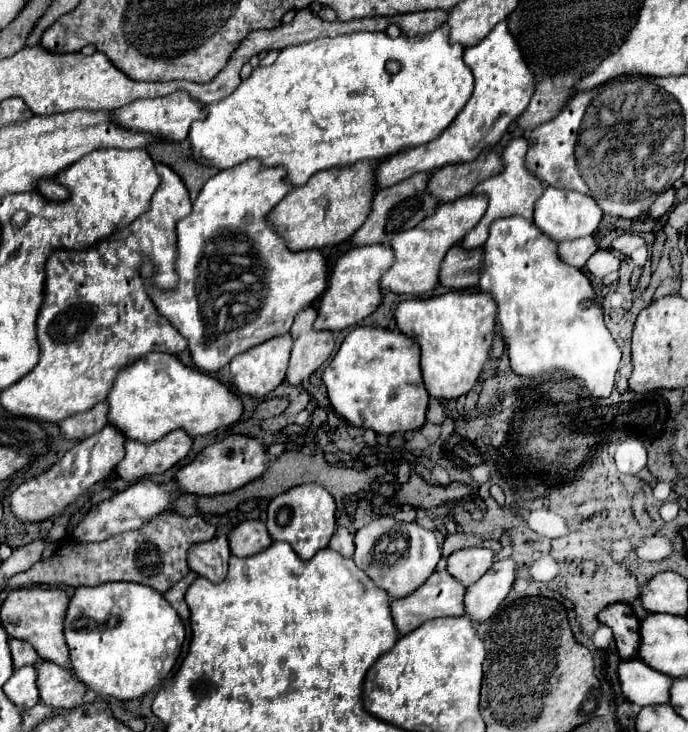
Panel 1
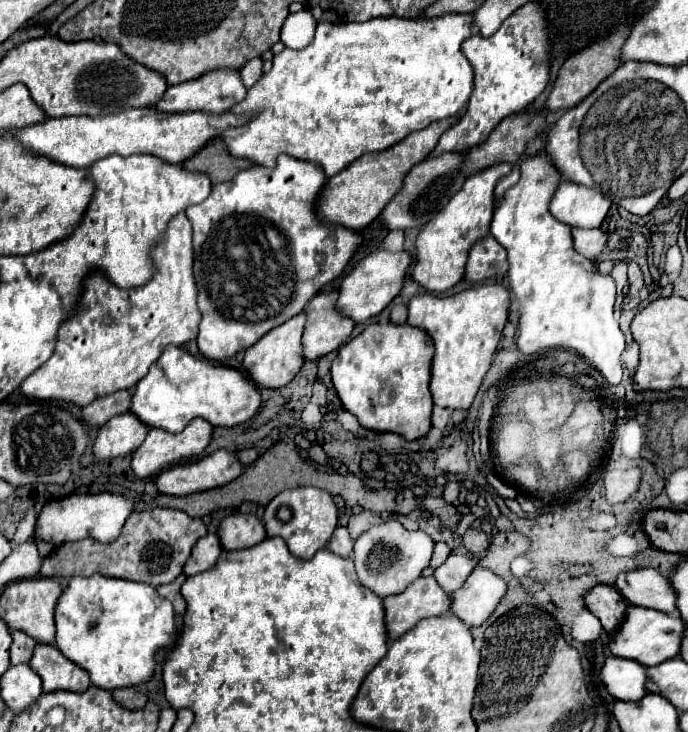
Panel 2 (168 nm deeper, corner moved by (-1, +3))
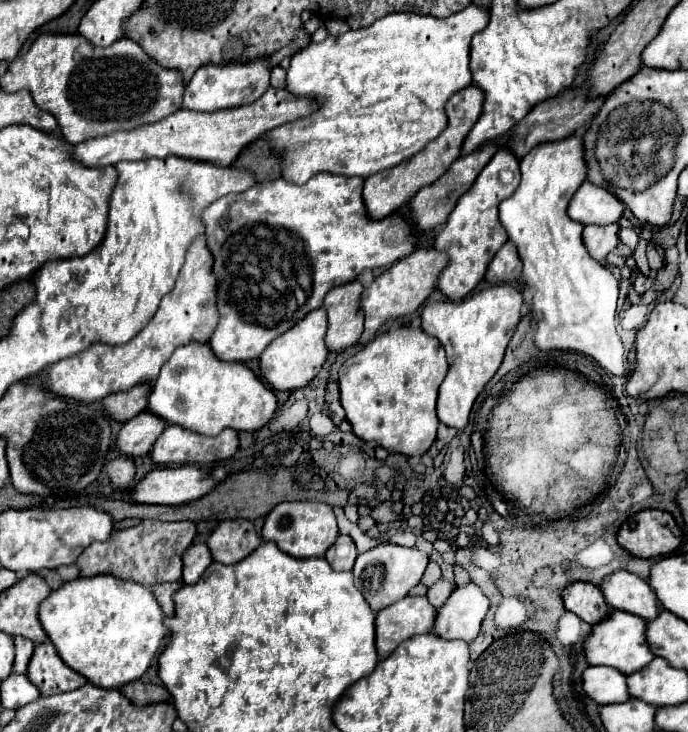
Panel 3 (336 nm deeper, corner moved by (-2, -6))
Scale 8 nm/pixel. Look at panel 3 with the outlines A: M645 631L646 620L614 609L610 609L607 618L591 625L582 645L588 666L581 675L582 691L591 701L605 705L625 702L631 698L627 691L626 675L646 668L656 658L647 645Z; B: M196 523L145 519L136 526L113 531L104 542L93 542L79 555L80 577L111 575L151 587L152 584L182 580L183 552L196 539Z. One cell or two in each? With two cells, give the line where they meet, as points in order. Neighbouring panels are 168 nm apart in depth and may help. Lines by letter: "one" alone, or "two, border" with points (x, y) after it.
A: two, border (588, 665), (610, 665), (626, 674)
B: one

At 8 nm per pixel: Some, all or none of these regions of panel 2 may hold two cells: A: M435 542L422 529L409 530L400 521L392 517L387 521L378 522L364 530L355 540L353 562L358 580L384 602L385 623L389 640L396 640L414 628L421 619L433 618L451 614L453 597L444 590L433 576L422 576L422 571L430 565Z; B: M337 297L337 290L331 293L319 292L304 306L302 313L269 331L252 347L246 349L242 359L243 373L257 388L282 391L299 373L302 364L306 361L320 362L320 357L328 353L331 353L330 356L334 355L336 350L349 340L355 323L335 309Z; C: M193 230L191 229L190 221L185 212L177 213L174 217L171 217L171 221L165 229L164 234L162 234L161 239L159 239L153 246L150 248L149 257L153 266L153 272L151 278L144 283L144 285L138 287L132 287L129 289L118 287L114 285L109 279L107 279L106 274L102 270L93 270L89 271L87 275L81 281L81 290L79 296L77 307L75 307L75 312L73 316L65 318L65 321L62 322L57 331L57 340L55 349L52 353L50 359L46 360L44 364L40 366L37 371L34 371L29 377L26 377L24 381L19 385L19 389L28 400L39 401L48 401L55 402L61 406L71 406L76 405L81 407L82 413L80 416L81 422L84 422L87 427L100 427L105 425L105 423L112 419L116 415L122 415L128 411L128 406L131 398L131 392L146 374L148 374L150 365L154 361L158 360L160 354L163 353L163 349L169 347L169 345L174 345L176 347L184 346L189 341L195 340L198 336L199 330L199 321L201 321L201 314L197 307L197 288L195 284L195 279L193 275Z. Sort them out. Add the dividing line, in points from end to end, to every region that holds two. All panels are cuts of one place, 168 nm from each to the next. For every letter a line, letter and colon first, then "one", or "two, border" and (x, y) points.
A: two, border (421, 576), (418, 576), (403, 591), (398, 594), (391, 594), (383, 600)
B: two, border (304, 312), (305, 322), (300, 340), (301, 358), (305, 361)
C: two, border (131, 391), (129, 389), (117, 390), (113, 393), (94, 398), (82, 408)

